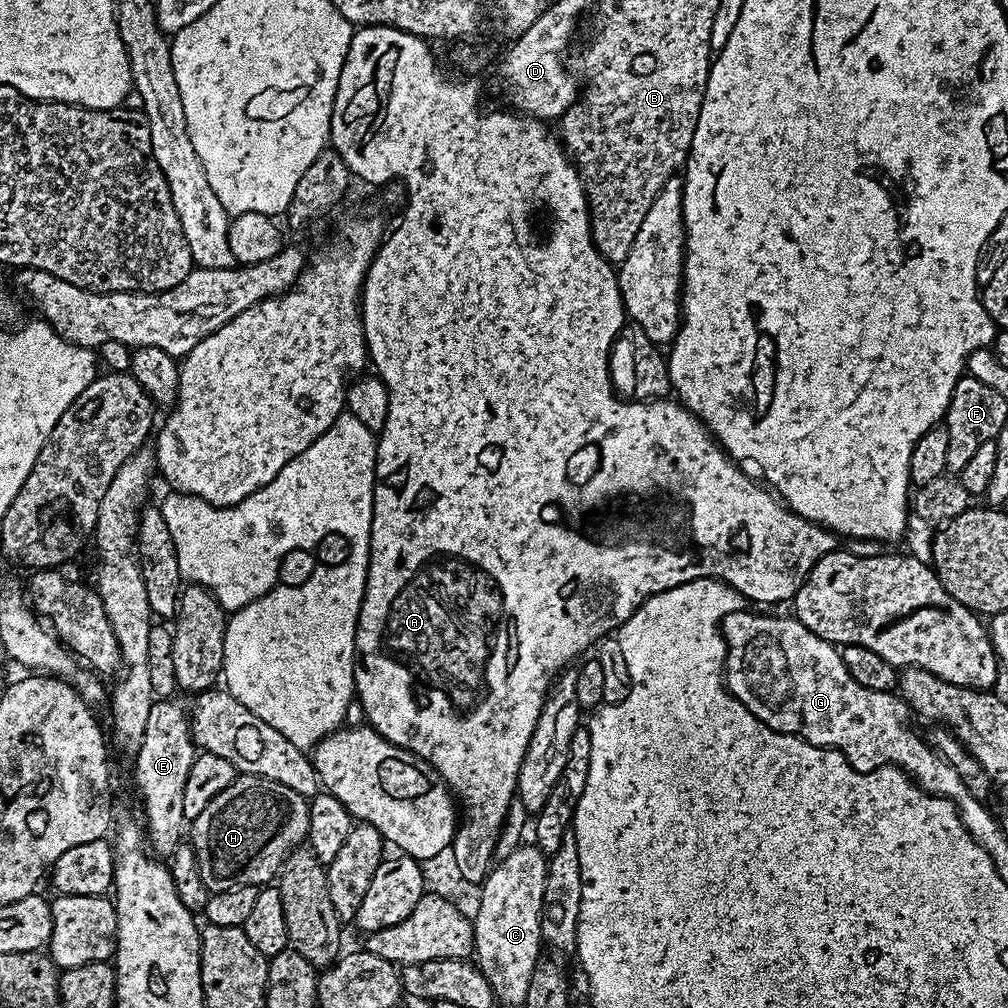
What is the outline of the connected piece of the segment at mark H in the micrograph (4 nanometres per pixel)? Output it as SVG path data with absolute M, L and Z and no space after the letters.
M237 775L236 780L218 798L214 798L190 822L192 837L190 843L196 855L198 870L202 874L202 882L207 886L209 893L230 890L238 886L268 886L279 877L282 862L290 853L295 852L307 841L310 814L308 813L309 801L305 797L294 794L286 786L278 782L263 780L257 776Z

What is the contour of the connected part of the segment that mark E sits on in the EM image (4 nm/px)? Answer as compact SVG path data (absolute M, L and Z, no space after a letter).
M160 698L153 703L142 746L134 754L136 792L144 803L142 824L146 829L146 840L151 851L160 858L171 857L172 852L182 843L180 827L186 824L182 810L182 790L186 790L190 766L198 755L198 749L192 742L189 709L184 709L178 701L176 698Z

